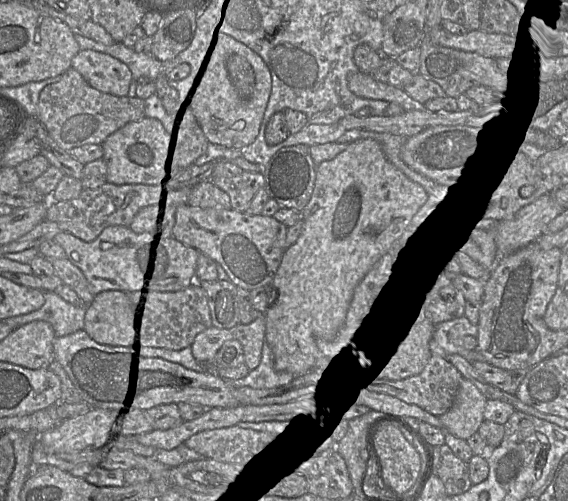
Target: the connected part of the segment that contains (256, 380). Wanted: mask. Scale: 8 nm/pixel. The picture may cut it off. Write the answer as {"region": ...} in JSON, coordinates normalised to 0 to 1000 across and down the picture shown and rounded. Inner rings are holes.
{"region":[[[465,681],[461,711],[456,729],[437,747],[412,762],[412,780],[424,778],[430,772],[467,776],[495,770],[511,762],[521,747],[486,741],[479,729],[475,695]]]}

